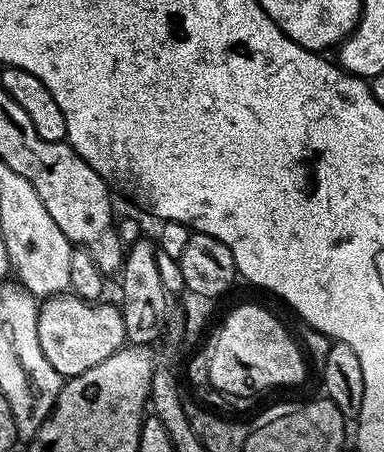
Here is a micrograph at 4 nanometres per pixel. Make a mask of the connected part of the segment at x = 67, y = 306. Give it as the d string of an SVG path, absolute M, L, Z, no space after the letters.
M52 293L39 304L37 327L42 354L63 377L86 373L86 369L102 365L106 357L125 346L122 313L115 302L108 302L87 303L71 293Z

